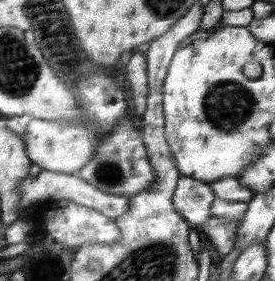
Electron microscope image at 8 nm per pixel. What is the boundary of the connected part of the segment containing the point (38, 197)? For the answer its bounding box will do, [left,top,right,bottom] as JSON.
[18,169,129,219]

